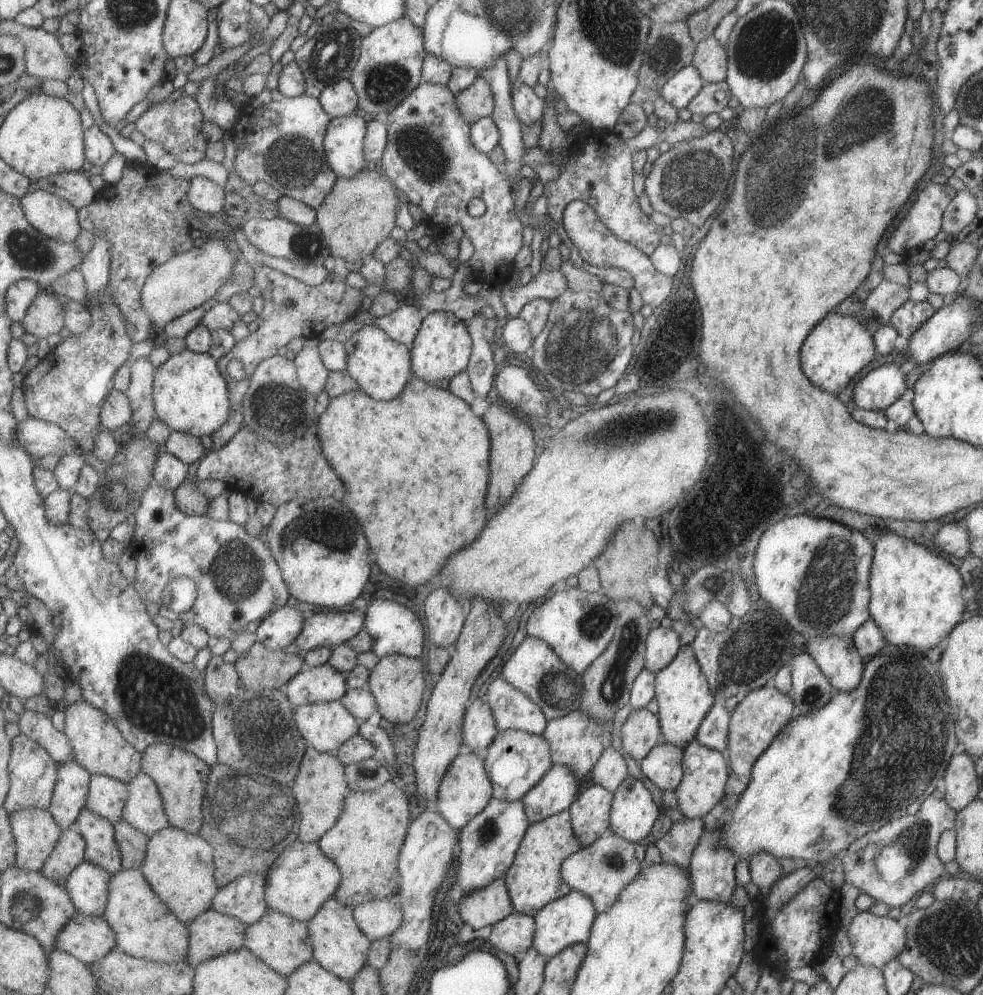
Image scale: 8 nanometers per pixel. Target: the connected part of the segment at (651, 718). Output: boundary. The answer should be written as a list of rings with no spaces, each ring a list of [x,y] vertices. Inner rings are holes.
[[[645,707],[631,709],[620,728],[622,750],[634,760],[641,760],[651,747],[660,732],[657,714],[652,714]]]

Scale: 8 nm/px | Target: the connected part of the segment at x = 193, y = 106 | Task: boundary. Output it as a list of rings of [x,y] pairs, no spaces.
[[[183,95],[172,103],[163,102],[151,108],[141,117],[136,119],[136,129],[141,131],[147,139],[159,141],[168,151],[187,164],[195,164],[199,160],[209,160],[208,148],[210,140],[202,131],[204,125],[204,112],[199,101],[190,95]]]

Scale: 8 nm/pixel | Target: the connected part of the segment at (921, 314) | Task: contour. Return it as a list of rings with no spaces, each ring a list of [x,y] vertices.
[[[908,298],[891,313],[888,324],[908,339],[935,311],[925,300],[916,303]]]

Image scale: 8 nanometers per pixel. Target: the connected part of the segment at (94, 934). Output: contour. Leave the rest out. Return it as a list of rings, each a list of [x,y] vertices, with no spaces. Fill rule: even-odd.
[[[78,912],[62,929],[56,948],[93,966],[113,949],[118,949],[118,944],[116,932],[104,916],[93,917]]]

